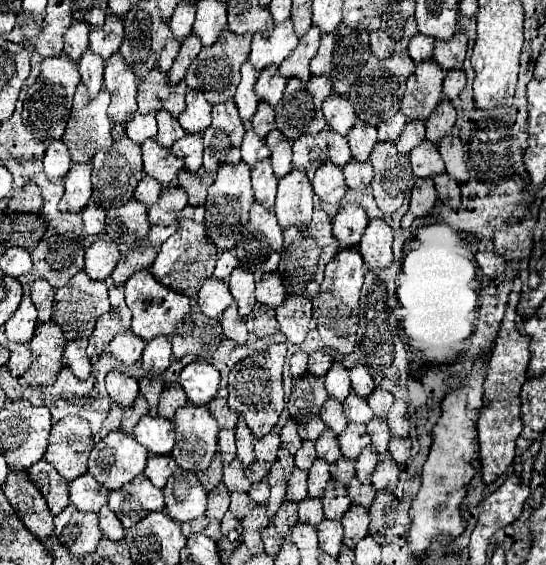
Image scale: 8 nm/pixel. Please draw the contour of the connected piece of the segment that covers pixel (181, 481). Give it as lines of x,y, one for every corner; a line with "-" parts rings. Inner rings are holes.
176,471
164,487
164,503
168,517
184,525
198,519
206,511
206,491
192,471

